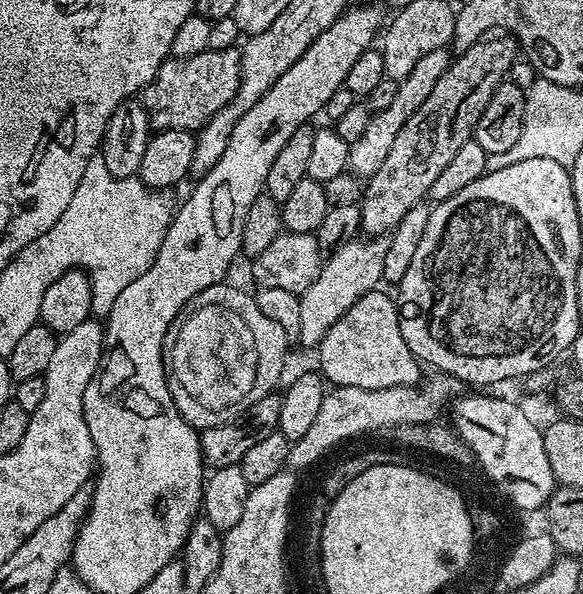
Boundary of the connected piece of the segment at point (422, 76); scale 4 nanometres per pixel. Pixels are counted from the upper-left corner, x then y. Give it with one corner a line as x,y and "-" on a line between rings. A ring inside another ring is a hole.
448,49
427,52
427,56
423,56
423,60
419,60
419,64
415,64
415,68
411,68
411,72
407,72
407,76
398,81
395,100
391,100
388,108
376,111
370,117
363,136
349,143
348,173
367,180
372,174
379,172
383,160
387,160
387,152
391,152
391,144
395,144
395,136
399,136
403,124
407,124
407,120
411,120
411,116
419,112
419,104
423,104
423,100
431,96
431,88
435,88
435,80
439,80
439,76
443,76
443,72
448,68
451,61
449,53

